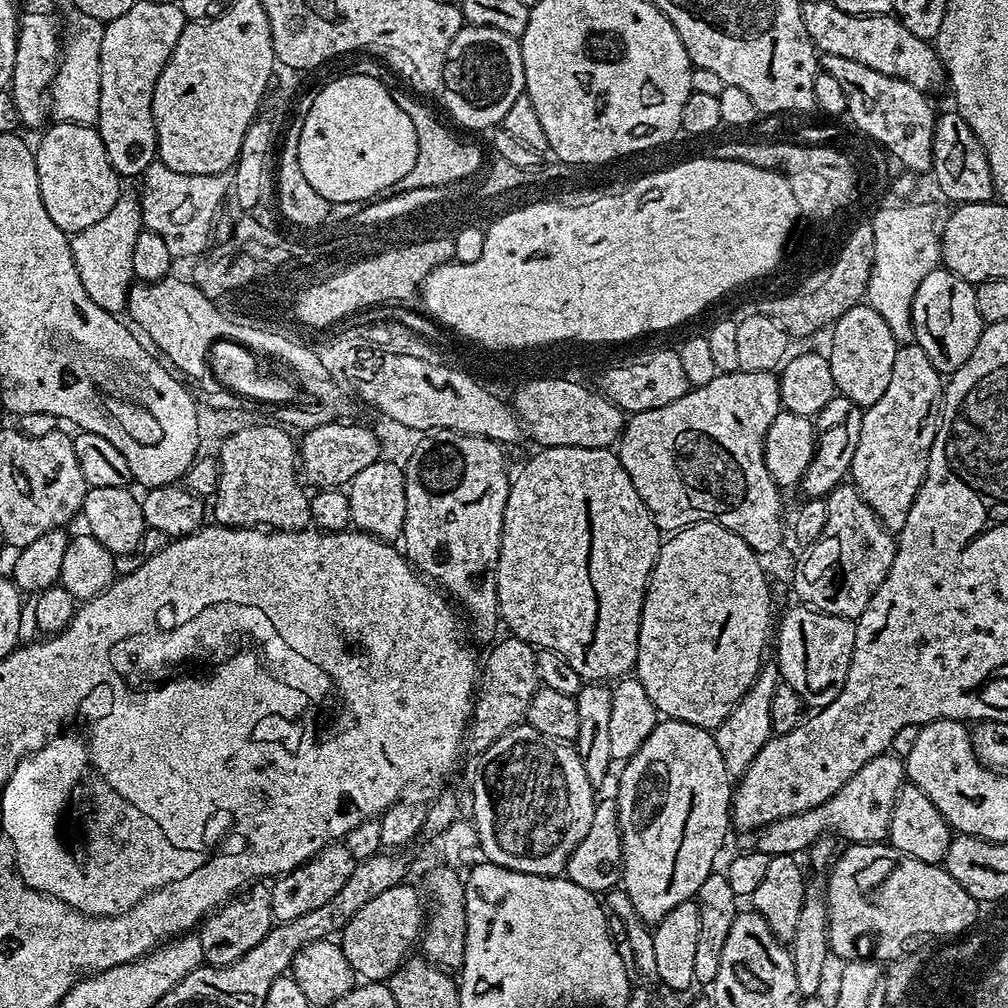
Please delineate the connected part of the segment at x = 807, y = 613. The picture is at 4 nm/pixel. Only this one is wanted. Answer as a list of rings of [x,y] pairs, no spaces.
[[[811,606],[799,607],[790,609],[781,622],[779,619],[774,634],[774,663],[780,669],[781,681],[789,684],[807,707],[809,704],[812,710],[819,710],[830,706],[830,702],[842,694],[842,686],[846,686],[846,674],[850,674],[854,654],[856,626],[841,616],[818,612]]]

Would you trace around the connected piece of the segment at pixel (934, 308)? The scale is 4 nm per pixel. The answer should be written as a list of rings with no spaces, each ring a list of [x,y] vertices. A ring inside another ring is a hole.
[[[943,266],[935,268],[933,272],[926,274],[926,278],[922,278],[914,294],[912,334],[915,343],[920,344],[922,350],[926,350],[937,372],[957,372],[966,362],[966,358],[970,358],[974,346],[978,346],[978,338],[985,327],[978,314],[973,284],[958,278]]]

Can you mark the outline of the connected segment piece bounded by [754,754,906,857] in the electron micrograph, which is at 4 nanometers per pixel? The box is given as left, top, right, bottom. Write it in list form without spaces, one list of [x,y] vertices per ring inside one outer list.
[[[895,754],[870,758],[838,794],[831,796],[825,804],[814,806],[797,816],[787,816],[765,824],[755,833],[755,851],[767,856],[796,856],[800,851],[811,849],[817,840],[824,837],[841,836],[848,844],[875,844],[888,836],[891,826],[892,808],[906,783],[906,764]]]

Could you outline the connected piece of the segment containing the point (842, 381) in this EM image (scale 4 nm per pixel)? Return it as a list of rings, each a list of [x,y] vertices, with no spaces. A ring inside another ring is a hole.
[[[864,302],[846,310],[846,314],[831,325],[831,332],[832,345],[826,349],[826,355],[837,393],[857,404],[860,410],[866,410],[878,402],[878,398],[886,394],[886,386],[890,386],[890,370],[894,370],[894,354],[898,347],[894,334],[890,334],[890,326],[882,322],[882,314]]]

